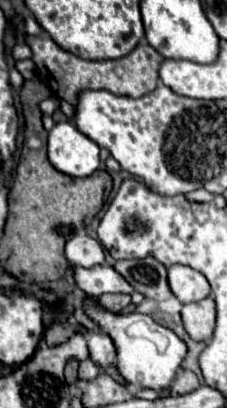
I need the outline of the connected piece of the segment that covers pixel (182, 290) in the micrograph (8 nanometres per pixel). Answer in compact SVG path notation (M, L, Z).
M181 264L169 268L169 288L183 304L199 302L207 298L211 292L211 286L201 272L193 270L191 266L181 266Z

